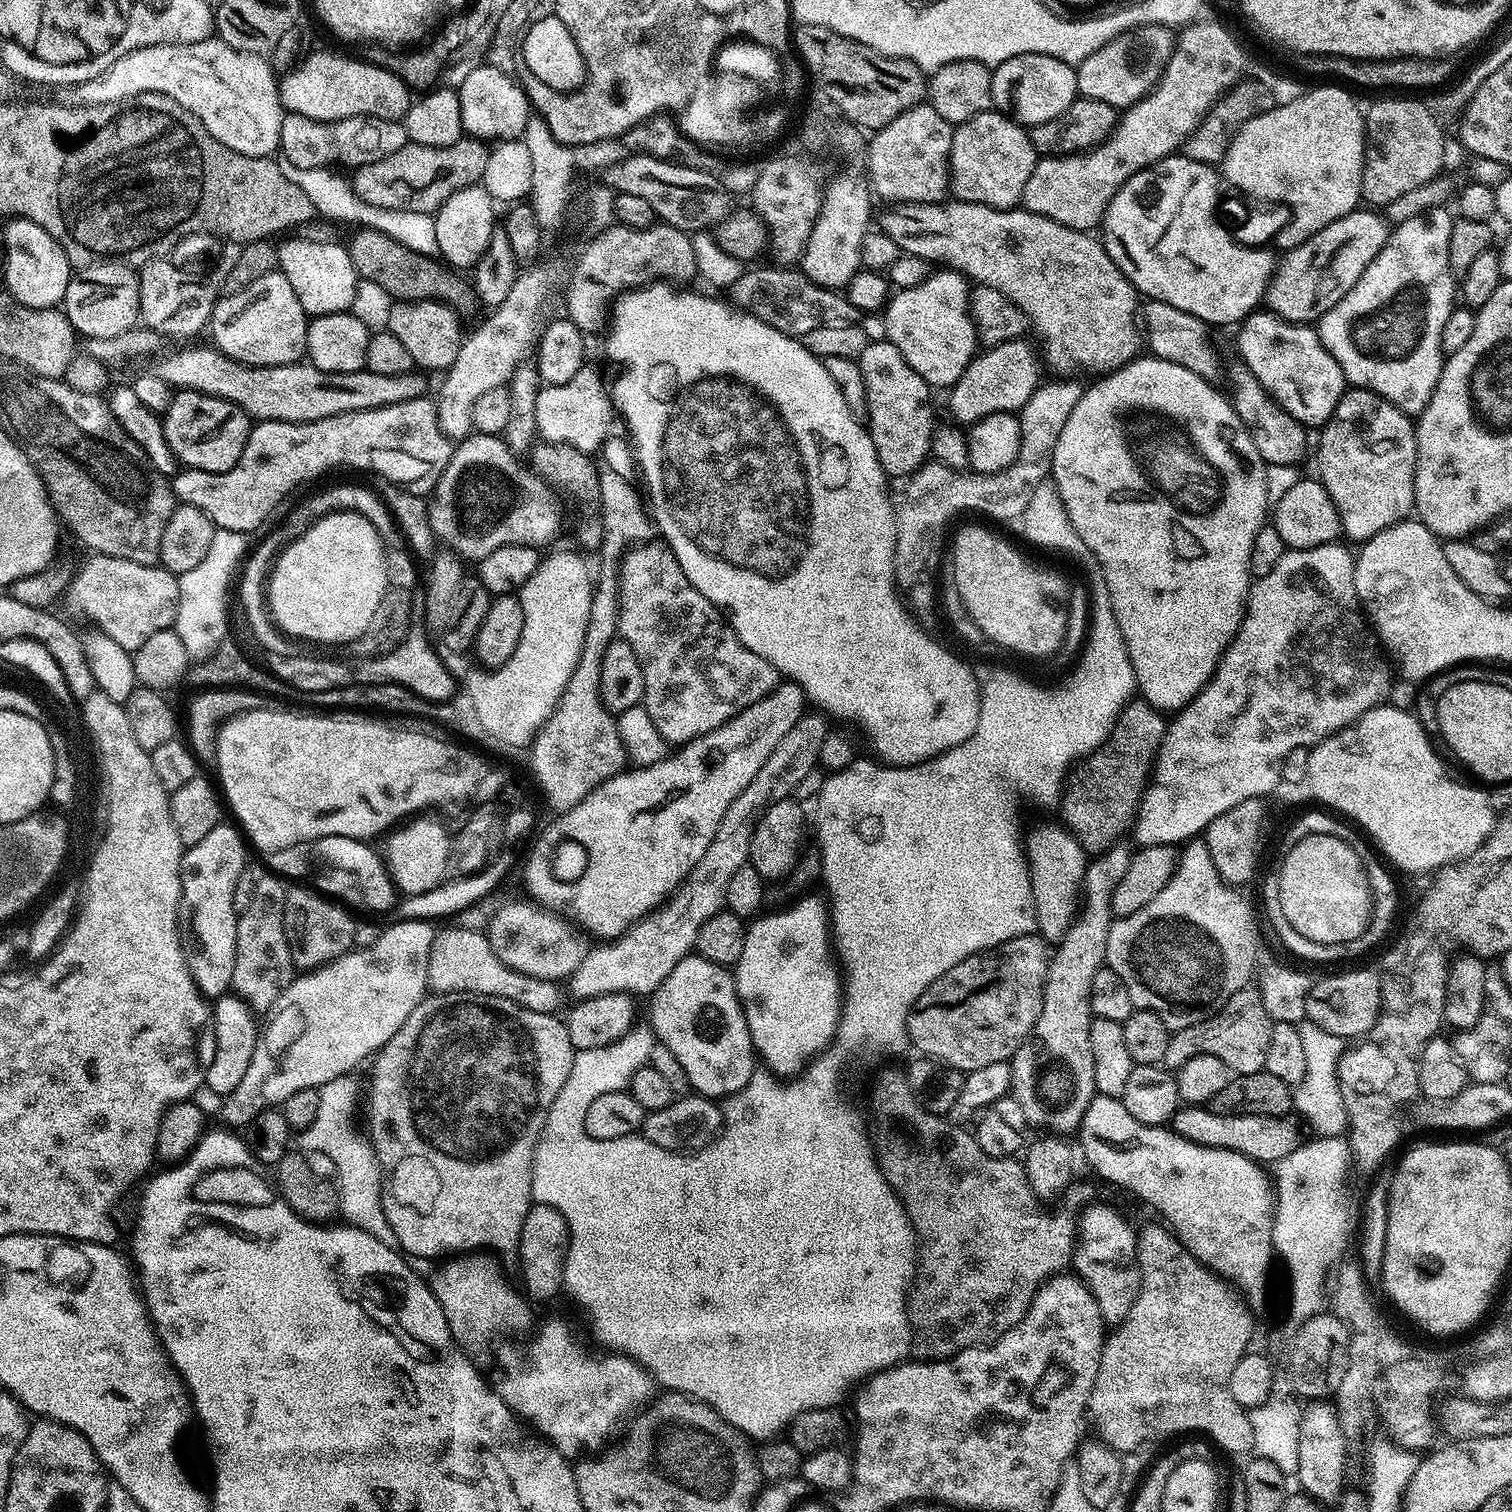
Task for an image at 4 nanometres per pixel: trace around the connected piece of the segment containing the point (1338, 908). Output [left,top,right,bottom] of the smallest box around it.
[1278,834,1372,943]

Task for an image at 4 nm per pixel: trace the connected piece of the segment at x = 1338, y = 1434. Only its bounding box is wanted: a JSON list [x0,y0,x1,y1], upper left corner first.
[1296,1401,1348,1503]

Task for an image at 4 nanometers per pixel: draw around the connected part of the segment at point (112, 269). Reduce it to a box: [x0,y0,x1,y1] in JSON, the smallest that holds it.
[62,262,140,340]

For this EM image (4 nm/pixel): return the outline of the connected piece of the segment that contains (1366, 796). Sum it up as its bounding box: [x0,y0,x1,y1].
[1306,706,1494,873]

